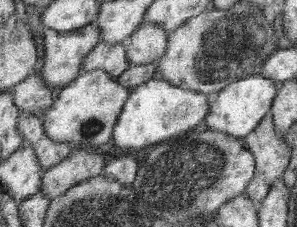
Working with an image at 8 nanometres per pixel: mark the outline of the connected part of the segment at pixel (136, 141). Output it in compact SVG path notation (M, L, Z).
M156 77L131 90L128 103L116 122L114 145L130 151L150 147L160 142L184 135L208 119L213 96L192 89L182 89L170 81Z

